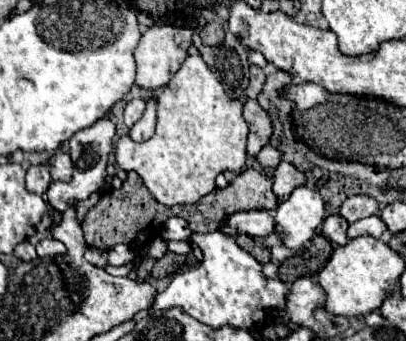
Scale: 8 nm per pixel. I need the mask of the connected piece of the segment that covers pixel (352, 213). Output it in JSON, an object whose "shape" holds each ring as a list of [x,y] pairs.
{"shape":[[[353,195],[353,197],[345,199],[345,203],[341,205],[341,211],[339,211],[339,215],[345,217],[349,223],[355,223],[357,219],[377,215],[377,213],[379,213],[379,203],[369,195]]]}

